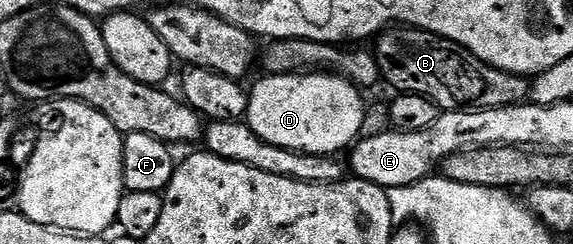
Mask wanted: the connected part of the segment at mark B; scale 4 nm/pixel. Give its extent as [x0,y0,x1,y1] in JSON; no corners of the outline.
[376,24,530,111]

